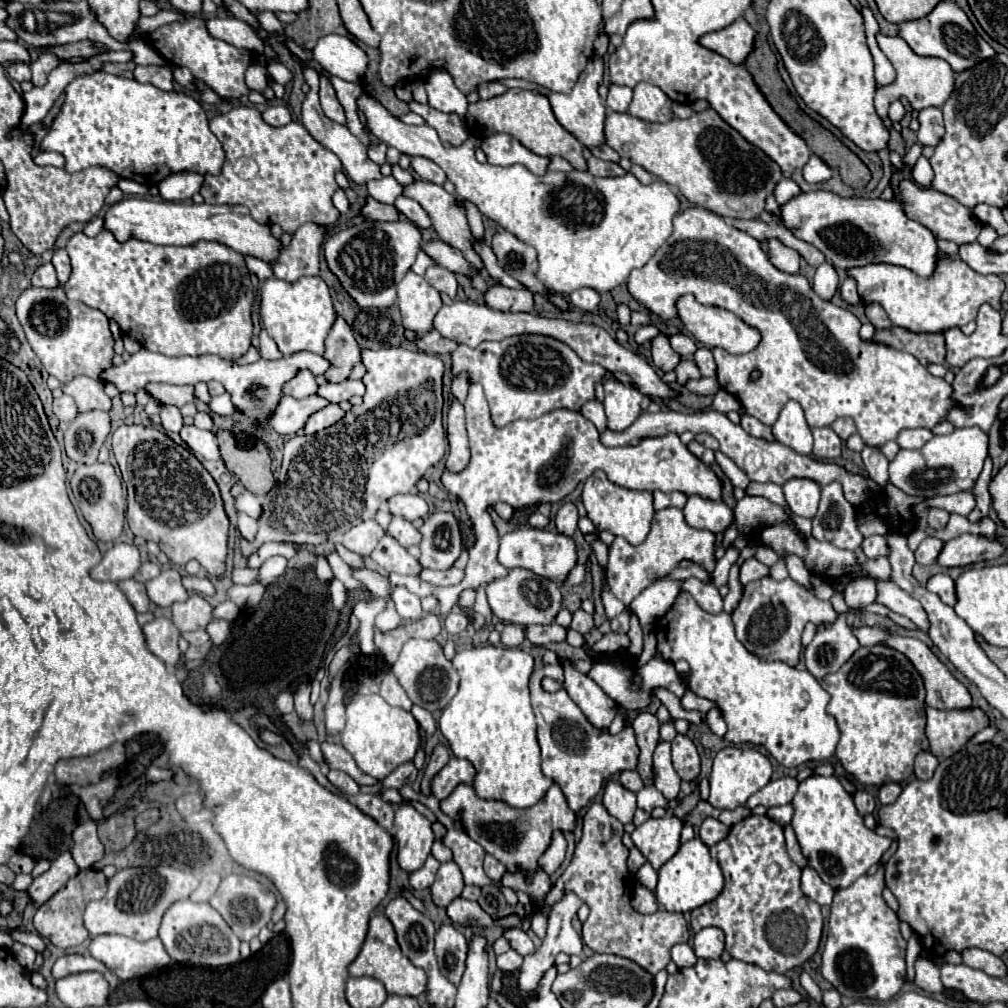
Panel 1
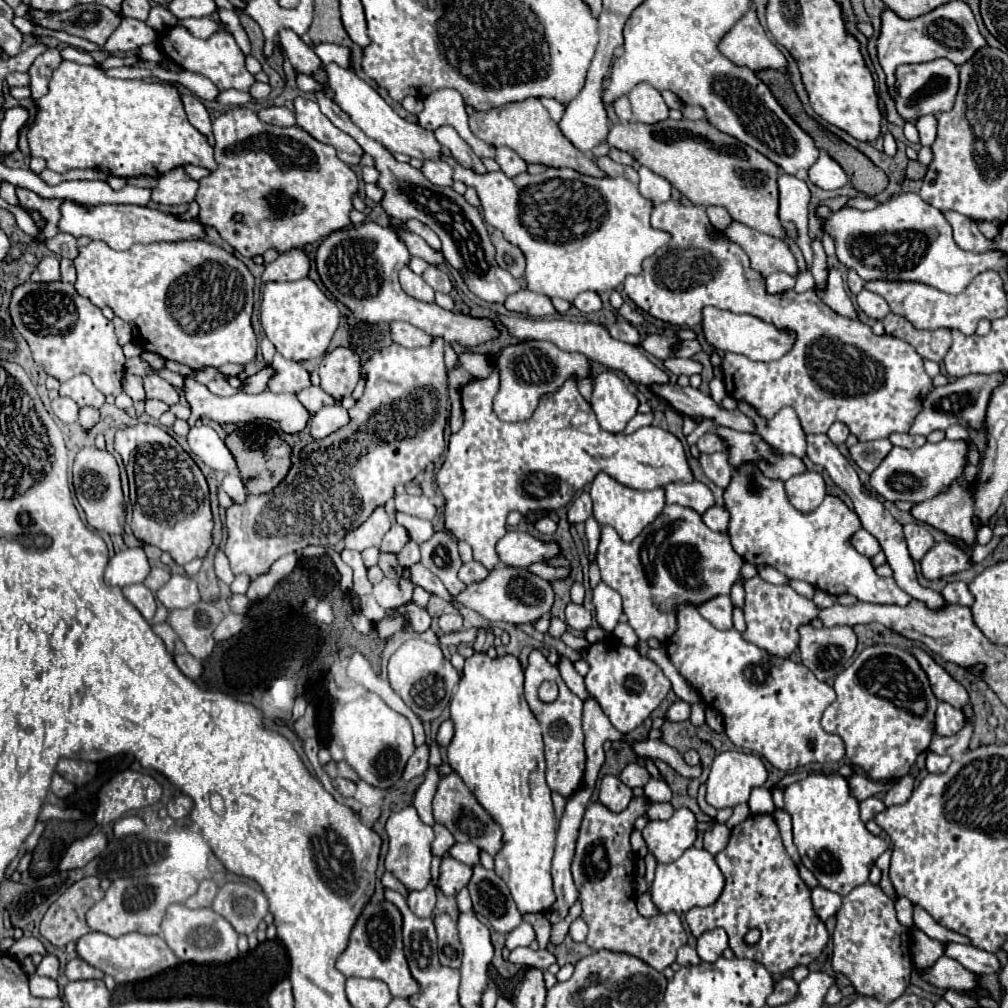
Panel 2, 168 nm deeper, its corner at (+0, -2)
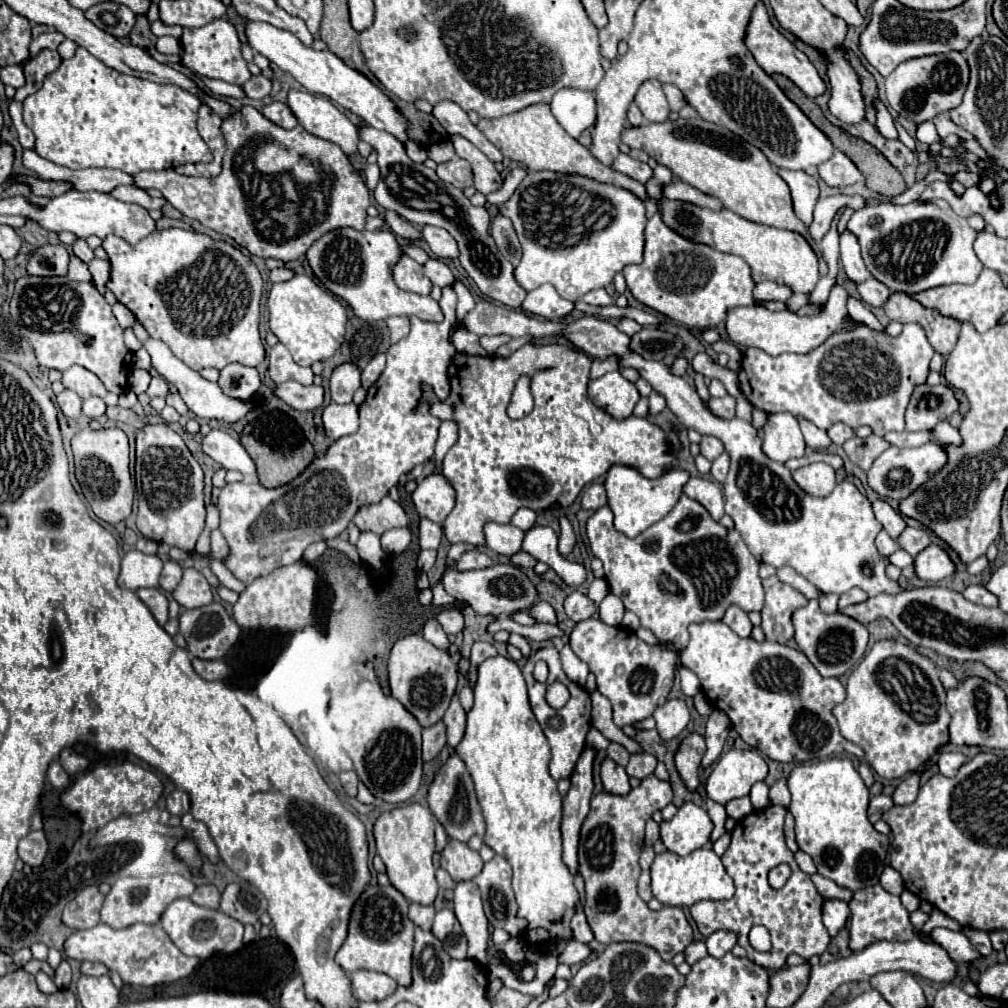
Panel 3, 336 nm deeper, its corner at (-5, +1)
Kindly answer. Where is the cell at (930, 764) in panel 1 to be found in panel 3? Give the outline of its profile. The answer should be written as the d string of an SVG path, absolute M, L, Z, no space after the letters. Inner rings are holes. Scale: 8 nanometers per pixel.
M945 751L945 753L939 755L937 767L939 767L939 771L941 771L943 775L953 777L965 761L967 761L967 757L965 757L963 753L947 753L947 751Z

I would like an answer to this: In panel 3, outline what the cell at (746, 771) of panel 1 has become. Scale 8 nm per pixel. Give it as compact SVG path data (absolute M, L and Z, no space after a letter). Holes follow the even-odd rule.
M731 749L715 763L715 767L705 783L705 791L707 791L709 799L725 805L731 799L749 795L753 783L763 781L765 777L767 777L767 763L755 749Z

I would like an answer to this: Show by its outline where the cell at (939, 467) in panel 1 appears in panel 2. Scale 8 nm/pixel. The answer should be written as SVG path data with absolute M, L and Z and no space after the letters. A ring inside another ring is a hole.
M940 440L936 444L926 442L922 448L908 450L908 448L892 448L890 454L880 462L880 466L870 474L870 486L888 502L922 502L948 490L950 482L962 478L964 464L966 464L966 442L962 440Z

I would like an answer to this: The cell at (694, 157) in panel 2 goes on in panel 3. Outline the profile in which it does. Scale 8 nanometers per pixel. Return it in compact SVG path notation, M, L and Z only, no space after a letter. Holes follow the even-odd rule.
M677 119L663 123L647 123L641 127L629 127L621 133L621 141L631 149L641 149L649 153L659 165L673 171L675 177L689 183L691 187L703 191L705 195L717 197L725 209L761 225L797 231L806 238L819 260L819 273L828 274L828 266L816 243L811 239L805 225L795 217L791 207L791 195L787 183L781 179L777 169L773 171L765 153L733 131L709 123L703 119Z

